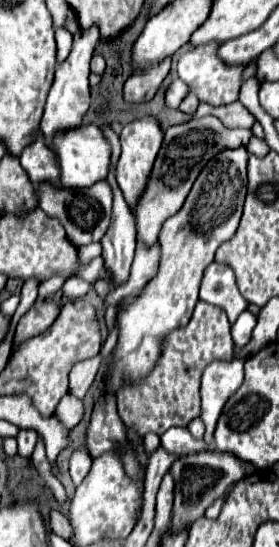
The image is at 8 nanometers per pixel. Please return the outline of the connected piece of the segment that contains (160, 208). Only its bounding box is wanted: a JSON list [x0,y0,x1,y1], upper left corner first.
[136,116,252,244]

